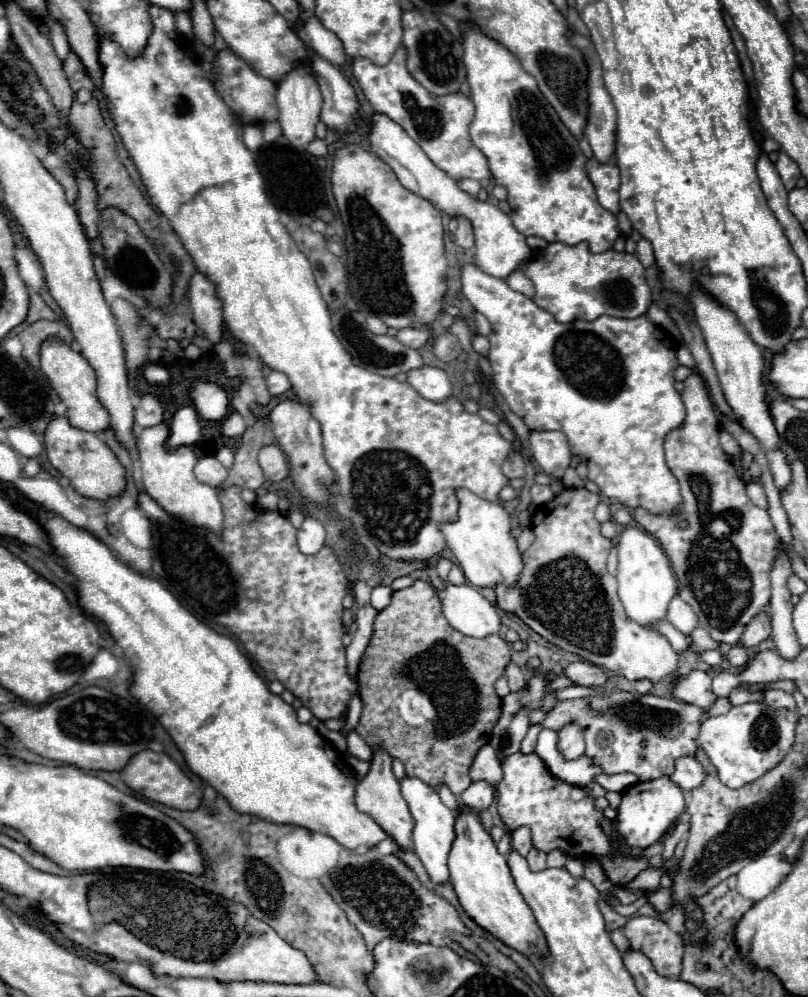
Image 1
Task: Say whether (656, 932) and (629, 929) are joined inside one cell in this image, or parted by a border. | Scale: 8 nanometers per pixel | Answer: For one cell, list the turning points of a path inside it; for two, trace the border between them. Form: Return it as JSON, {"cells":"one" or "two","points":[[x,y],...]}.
{"cells":"one","points":[[644,924]]}

